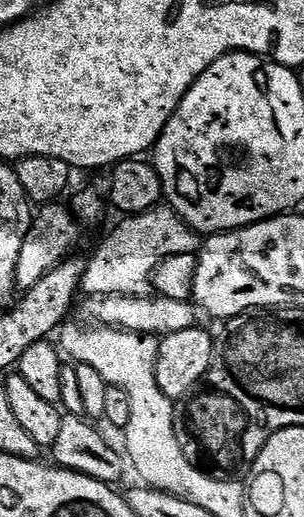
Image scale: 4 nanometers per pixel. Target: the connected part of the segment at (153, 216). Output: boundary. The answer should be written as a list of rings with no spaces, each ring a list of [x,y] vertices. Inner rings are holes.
[[[168,207],[148,209],[146,213],[126,216],[122,221],[125,222],[98,247],[97,254],[88,258],[85,273],[81,276],[81,289],[86,294],[146,296],[153,283],[153,272],[160,261],[171,255],[197,253],[203,244],[197,230]]]

